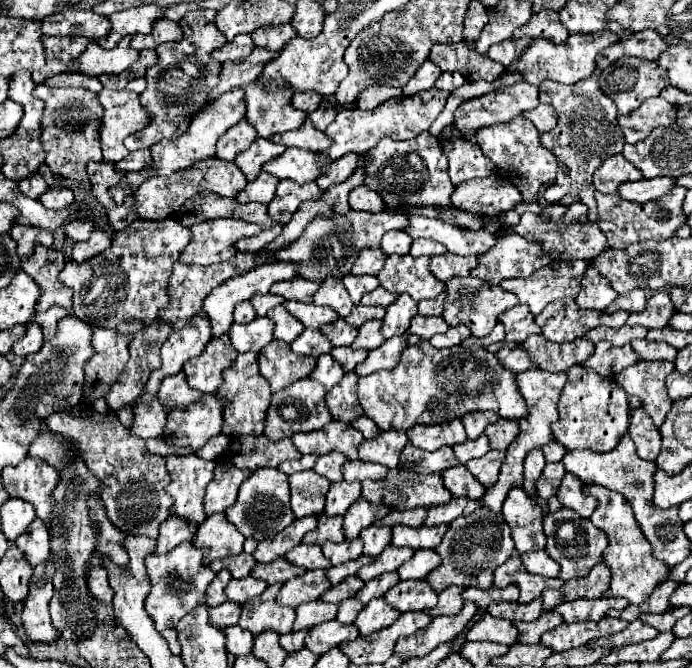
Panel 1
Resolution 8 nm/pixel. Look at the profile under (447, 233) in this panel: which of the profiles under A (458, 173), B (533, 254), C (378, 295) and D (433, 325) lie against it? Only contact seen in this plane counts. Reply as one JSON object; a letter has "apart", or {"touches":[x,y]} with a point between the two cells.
{"A":"apart","B":{"touches":[491,248]},"C":"apart","D":"apart"}

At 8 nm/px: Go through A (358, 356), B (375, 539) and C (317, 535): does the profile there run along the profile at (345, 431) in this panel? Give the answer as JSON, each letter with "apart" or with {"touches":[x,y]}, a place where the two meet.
{"A":"apart","B":"apart","C":"apart"}

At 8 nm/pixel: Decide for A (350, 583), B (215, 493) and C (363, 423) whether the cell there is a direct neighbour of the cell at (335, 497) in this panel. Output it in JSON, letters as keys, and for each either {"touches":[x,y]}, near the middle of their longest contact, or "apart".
{"A":"apart","B":"apart","C":"apart"}

